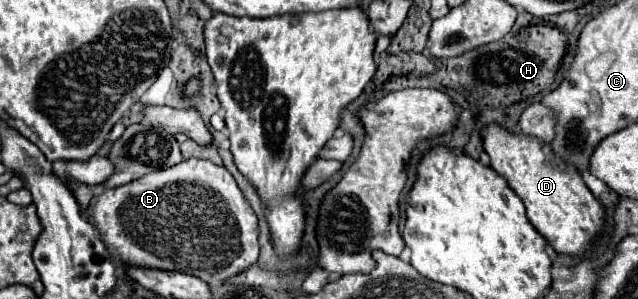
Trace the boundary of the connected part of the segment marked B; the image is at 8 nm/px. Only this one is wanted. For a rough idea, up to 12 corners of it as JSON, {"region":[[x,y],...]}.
{"region":[[205,159],[105,189],[119,269],[205,283],[259,257],[257,215]]}

